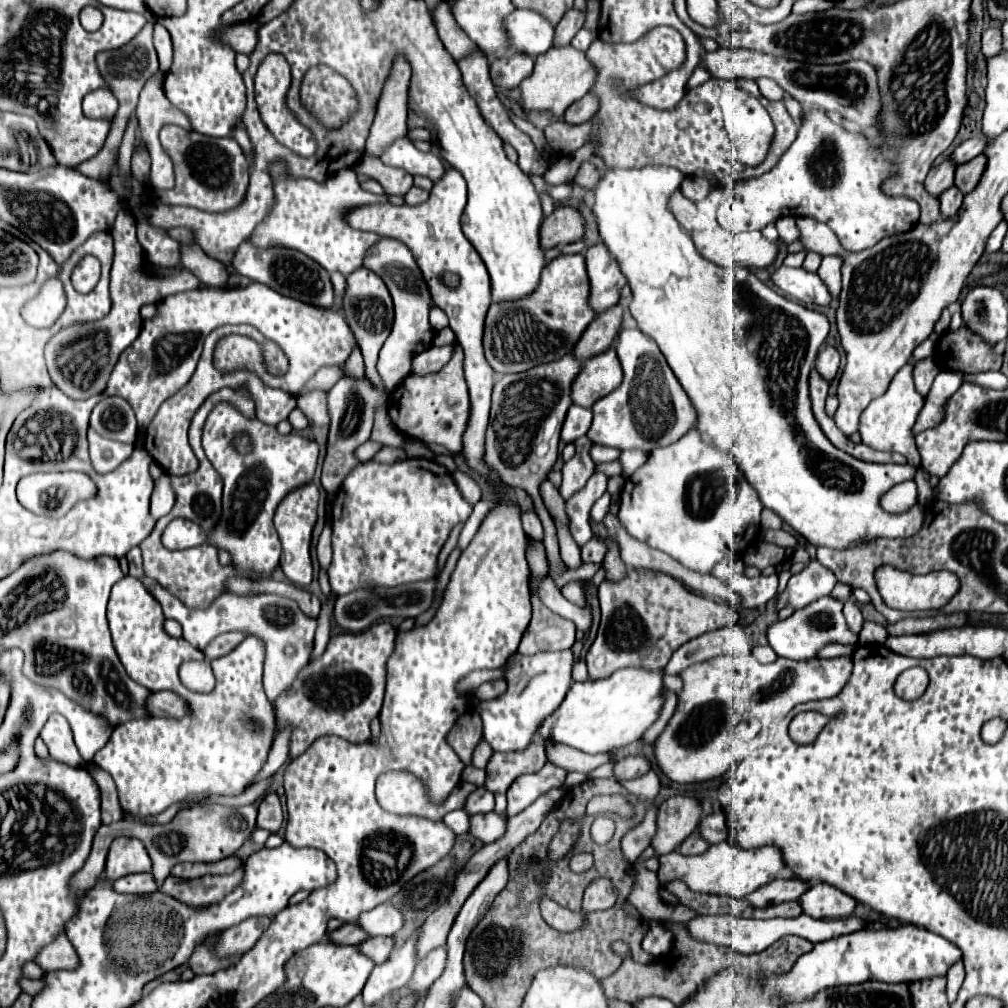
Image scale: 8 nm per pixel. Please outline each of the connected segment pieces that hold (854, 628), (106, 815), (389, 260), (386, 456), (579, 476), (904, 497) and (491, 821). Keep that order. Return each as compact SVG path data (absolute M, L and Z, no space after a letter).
M846 601L844 603L844 617L846 617L846 623L848 623L850 631L858 635L862 631L864 617L862 617L862 611L858 609L858 605L854 601Z
M88 763L88 771L90 771L90 775L94 777L94 781L100 787L102 823L107 825L122 819L123 810L120 807L117 789L114 787L114 781L110 779L110 775L106 775L94 763Z
M382 239L378 241L378 245L374 245L368 253L366 253L366 263L364 267L370 267L376 275L380 275L386 283L386 287L390 289L390 295L394 299L394 325L392 325L392 333L386 339L380 357L378 357L378 375L382 377L382 385L386 389L396 389L404 377L410 375L412 369L412 357L416 357L418 353L422 353L422 349L432 345L434 339L434 329L430 325L430 309L434 305L432 295L428 291L428 285L422 277L422 271L412 255L412 251L398 239Z
M382 447L380 453L374 456L374 461L380 461L380 463L394 463L400 459L406 459L406 453L398 447Z
M588 437L576 439L574 445L576 445L576 455L570 461L566 461L566 465L562 469L564 479L560 485L560 495L564 499L570 499L574 493L578 493L586 485L586 481L592 477L594 467L596 467L588 455L588 451L592 447L590 439Z
M904 481L896 487L892 487L886 495L882 495L880 499L880 507L886 513L898 515L898 513L906 513L908 509L912 509L918 503L918 493L916 493L916 483L914 481Z
M496 811L474 815L470 817L470 833L482 839L484 843L494 843L506 833L506 819L508 819L506 815L498 815Z

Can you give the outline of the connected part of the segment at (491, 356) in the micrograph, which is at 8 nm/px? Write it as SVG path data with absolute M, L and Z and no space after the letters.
M560 255L552 259L542 269L540 287L530 299L522 299L522 303L492 303L486 315L486 327L484 327L484 355L490 367L498 375L506 373L522 373L530 367L556 361L564 355L568 355L576 343L580 341L586 327L596 319L596 311L590 307L590 279L586 271L586 259L584 255Z

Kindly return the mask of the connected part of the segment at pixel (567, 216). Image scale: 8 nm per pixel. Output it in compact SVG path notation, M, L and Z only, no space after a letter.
M556 207L542 223L542 247L552 249L580 241L584 237L584 217L574 207Z

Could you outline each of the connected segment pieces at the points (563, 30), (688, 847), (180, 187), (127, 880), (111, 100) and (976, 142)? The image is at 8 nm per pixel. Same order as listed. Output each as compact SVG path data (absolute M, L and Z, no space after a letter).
M572 7L570 11L564 13L564 17L560 19L560 23L556 25L558 27L558 43L554 43L554 47L560 47L560 45L568 45L572 41L572 37L584 27L584 21L586 21L586 13Z
M694 831L690 837L686 837L686 841L678 847L678 851L682 855L700 855L710 847L710 843L706 843L706 839L702 839L702 835L698 831Z
M166 125L160 131L160 143L174 163L176 187L168 193L156 193L156 203L186 205L208 213L222 213L242 201L248 187L248 159L234 139L214 139L178 125Z
M136 873L136 875L126 875L122 879L116 879L114 891L130 893L130 895L150 895L158 891L158 885L154 883L154 877L150 873Z
M98 89L98 91L92 91L84 97L82 109L84 109L84 115L90 119L112 121L118 111L118 99L110 91Z
M974 135L974 137L966 139L962 145L958 145L958 147L952 151L952 159L954 159L958 165L974 159L976 155L980 155L980 153L984 151L986 141L988 141L988 139L986 139L984 135L978 135L978 137Z

